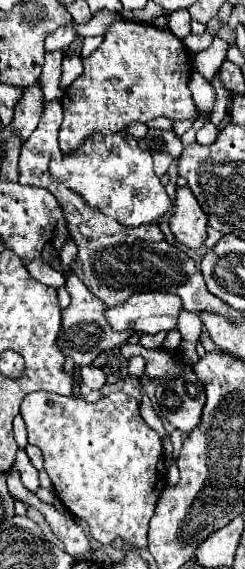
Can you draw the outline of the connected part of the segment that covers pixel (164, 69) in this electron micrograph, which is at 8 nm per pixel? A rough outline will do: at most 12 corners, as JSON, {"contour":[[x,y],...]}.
{"contour":[[121,19],[65,89],[63,153],[131,121],[201,117],[189,51]]}

